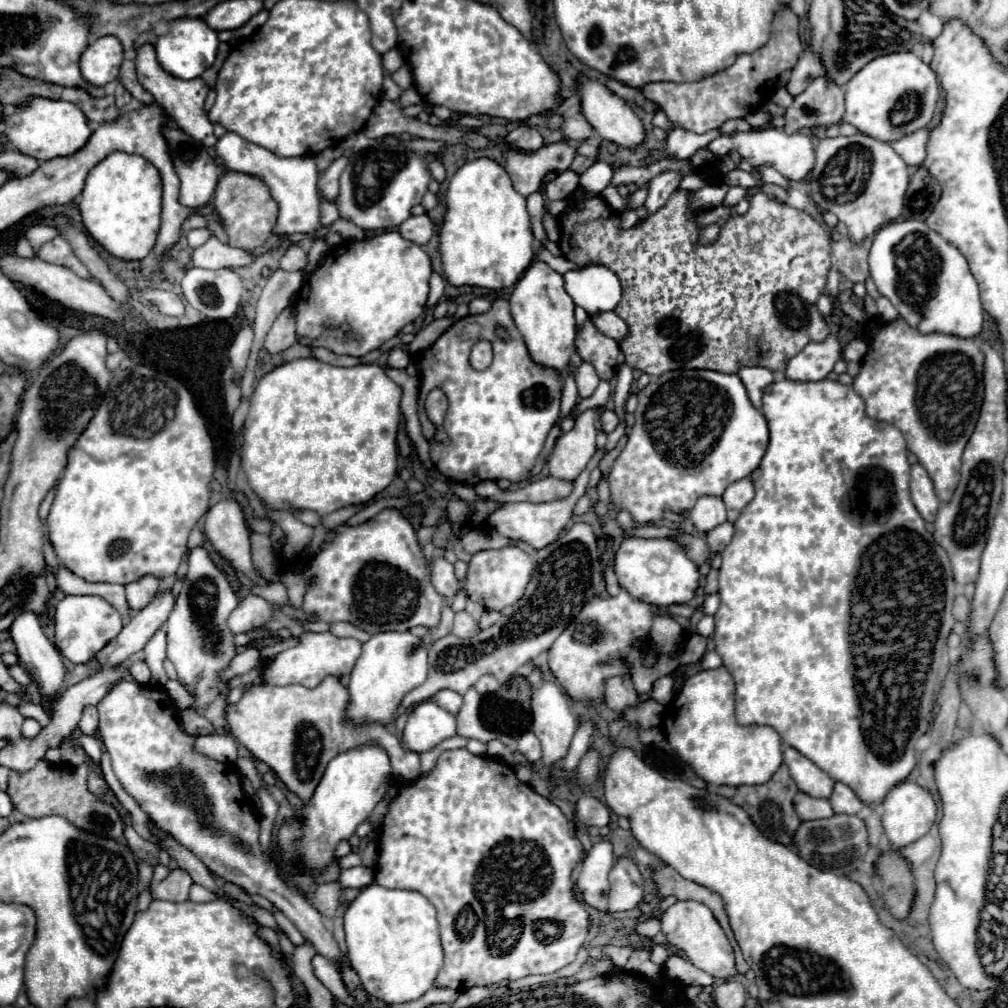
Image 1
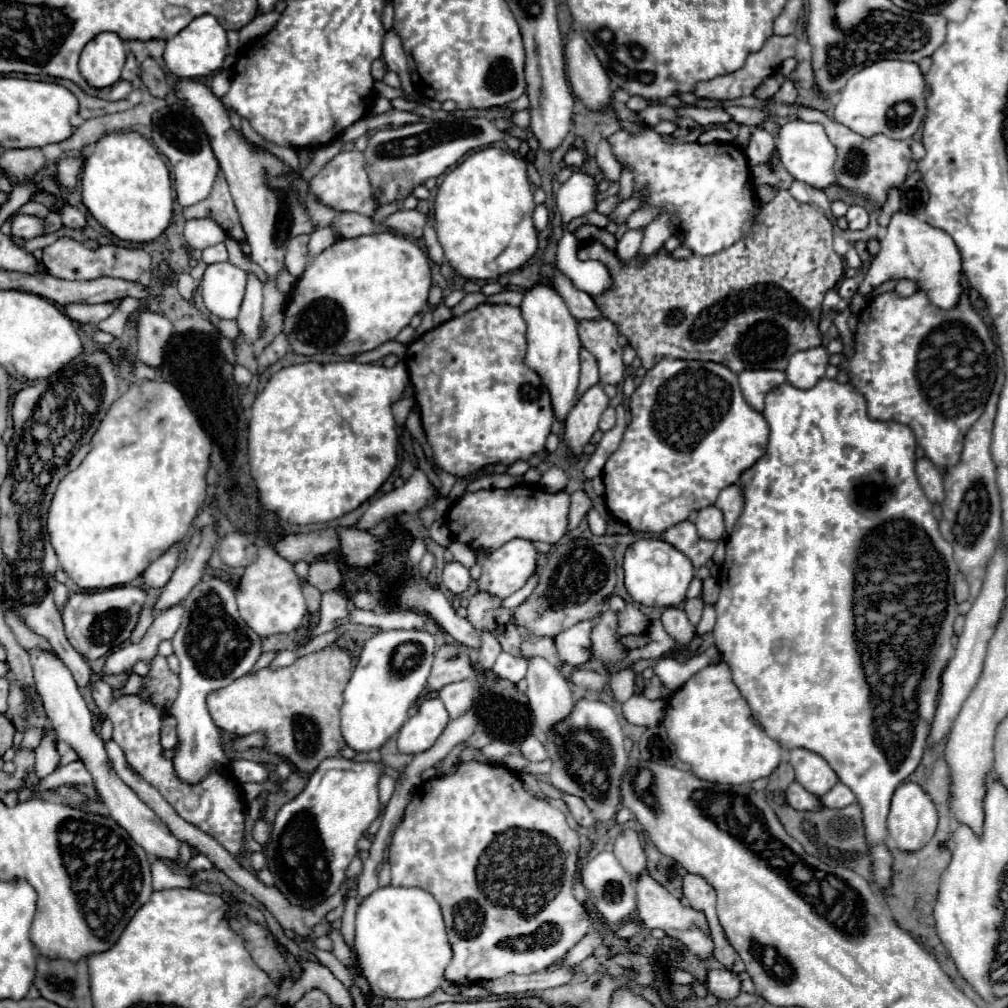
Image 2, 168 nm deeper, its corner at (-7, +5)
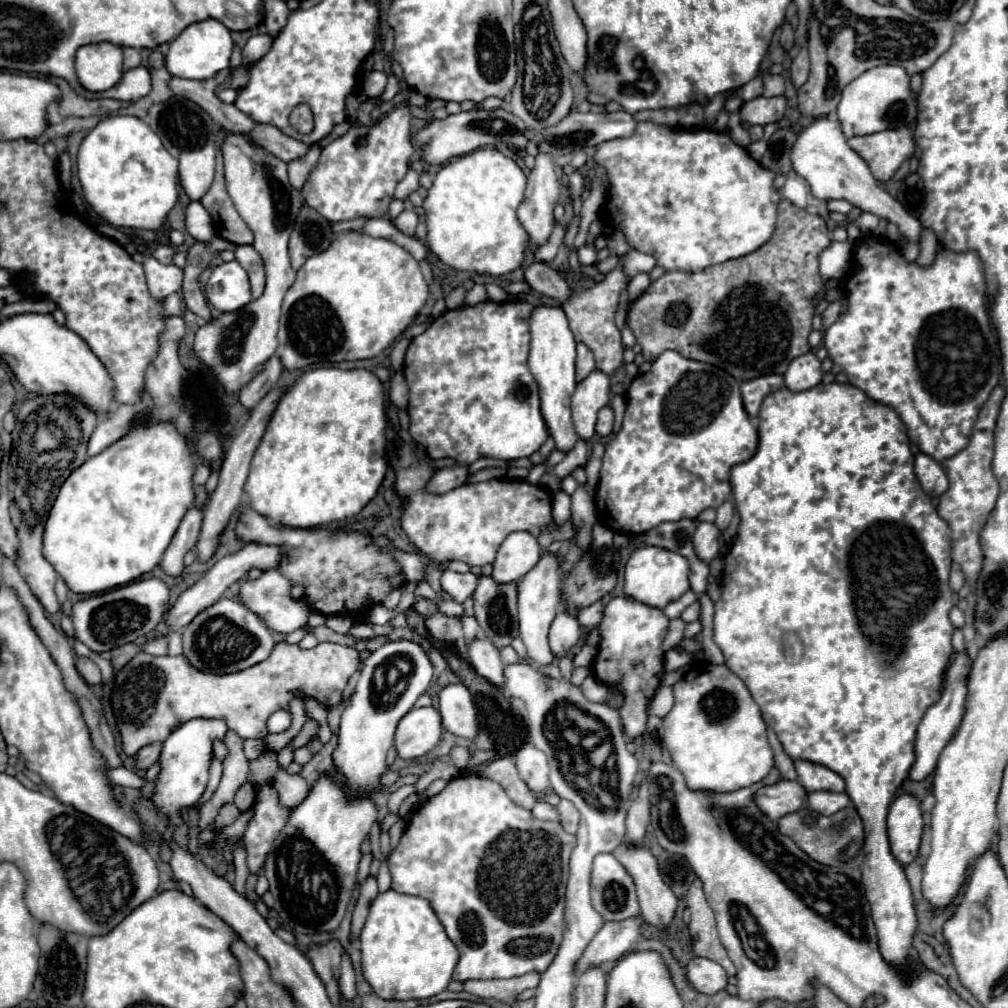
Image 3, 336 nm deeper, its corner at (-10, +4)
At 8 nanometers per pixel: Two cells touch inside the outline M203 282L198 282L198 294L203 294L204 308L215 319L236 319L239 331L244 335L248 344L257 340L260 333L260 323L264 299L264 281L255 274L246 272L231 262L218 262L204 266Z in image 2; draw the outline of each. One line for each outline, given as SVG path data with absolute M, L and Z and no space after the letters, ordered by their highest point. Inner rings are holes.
M231 262L204 266L203 282L198 282L198 294L203 294L204 308L215 319L236 319L246 290L247 274Z
M246 272L246 274L246 290L236 320L240 333L244 335L248 344L252 344L257 340L260 333L264 299L264 281L261 281L251 272Z

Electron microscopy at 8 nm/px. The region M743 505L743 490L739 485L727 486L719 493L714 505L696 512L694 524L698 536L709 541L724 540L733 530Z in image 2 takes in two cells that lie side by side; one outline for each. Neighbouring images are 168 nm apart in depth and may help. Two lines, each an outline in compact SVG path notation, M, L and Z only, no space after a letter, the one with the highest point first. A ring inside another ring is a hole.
M739 485L727 486L723 489L714 502L714 506L723 512L724 526L726 526L726 533L730 534L733 530L737 518L741 515L744 505L743 490Z
M714 505L698 510L694 524L698 536L703 540L720 541L727 536L723 512Z

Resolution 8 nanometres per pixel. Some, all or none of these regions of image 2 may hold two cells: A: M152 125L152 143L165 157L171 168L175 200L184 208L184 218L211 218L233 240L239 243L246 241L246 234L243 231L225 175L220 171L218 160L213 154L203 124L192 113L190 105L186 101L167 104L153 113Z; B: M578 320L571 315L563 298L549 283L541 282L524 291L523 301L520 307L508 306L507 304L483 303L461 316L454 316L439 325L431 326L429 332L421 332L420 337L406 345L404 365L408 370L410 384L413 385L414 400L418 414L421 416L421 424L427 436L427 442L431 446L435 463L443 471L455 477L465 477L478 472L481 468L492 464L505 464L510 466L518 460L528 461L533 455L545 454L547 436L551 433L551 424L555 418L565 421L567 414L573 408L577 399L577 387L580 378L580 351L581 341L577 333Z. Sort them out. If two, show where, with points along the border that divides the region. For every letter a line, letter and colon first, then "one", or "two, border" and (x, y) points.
A: two, border (220, 171), (216, 175), (209, 193), (203, 199), (184, 208)
B: two, border (520, 307), (526, 341), (523, 360), (540, 377), (548, 392), (555, 417)

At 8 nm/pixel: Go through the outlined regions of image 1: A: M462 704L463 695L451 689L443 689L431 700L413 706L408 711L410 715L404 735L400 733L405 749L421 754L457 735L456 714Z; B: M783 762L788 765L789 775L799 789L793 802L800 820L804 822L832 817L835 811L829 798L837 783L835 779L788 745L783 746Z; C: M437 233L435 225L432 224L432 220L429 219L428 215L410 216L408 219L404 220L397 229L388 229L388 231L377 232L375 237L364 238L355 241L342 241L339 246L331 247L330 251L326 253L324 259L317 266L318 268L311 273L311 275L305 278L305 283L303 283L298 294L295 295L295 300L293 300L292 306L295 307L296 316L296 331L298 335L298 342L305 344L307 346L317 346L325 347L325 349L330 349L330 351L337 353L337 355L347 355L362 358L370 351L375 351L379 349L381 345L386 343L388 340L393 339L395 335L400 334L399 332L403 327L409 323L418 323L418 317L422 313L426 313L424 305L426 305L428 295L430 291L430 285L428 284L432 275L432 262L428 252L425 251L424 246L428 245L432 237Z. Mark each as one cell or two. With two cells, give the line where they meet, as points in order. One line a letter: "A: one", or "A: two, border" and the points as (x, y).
A: two, border (431, 701), (443, 707), (455, 714)
B: two, border (799, 792), (803, 791), (811, 796), (828, 798)
C: two, border (396, 230), (409, 241), (416, 242), (423, 247)

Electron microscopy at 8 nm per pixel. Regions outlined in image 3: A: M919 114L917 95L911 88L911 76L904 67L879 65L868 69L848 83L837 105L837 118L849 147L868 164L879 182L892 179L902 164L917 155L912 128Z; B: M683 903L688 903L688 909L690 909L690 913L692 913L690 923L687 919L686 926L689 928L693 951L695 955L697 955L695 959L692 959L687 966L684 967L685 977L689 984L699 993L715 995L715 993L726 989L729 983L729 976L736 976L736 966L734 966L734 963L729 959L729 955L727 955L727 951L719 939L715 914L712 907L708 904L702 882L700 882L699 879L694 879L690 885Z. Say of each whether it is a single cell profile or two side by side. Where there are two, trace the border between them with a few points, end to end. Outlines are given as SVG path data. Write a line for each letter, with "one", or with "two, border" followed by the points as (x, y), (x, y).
A: two, border (911, 129), (908, 126), (900, 126), (872, 134), (856, 134), (847, 138)
B: two, border (697, 956), (714, 960), (729, 975)

